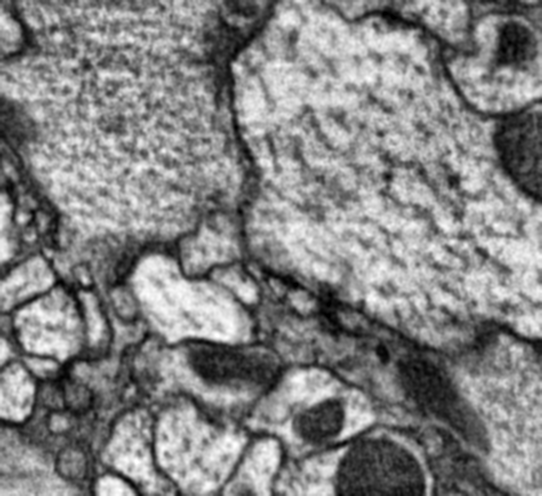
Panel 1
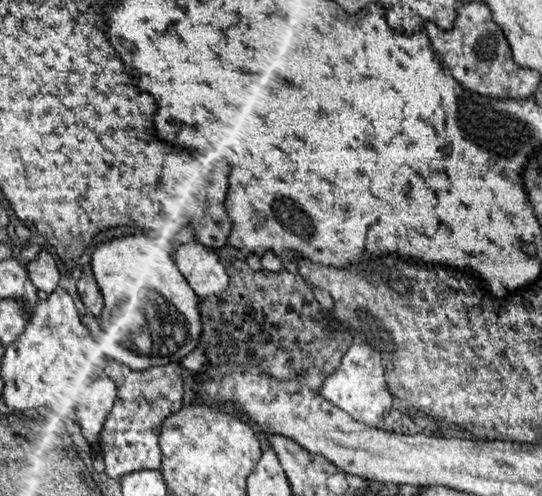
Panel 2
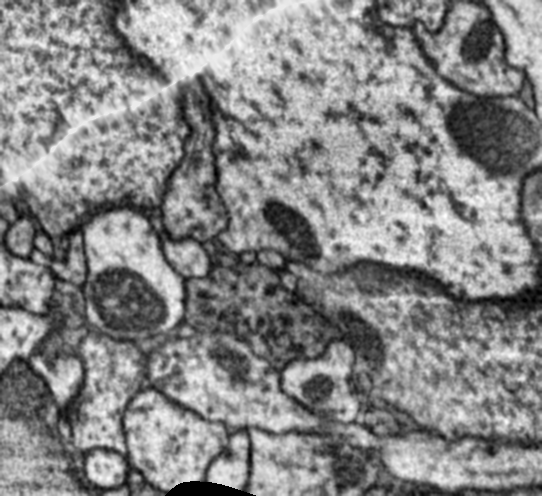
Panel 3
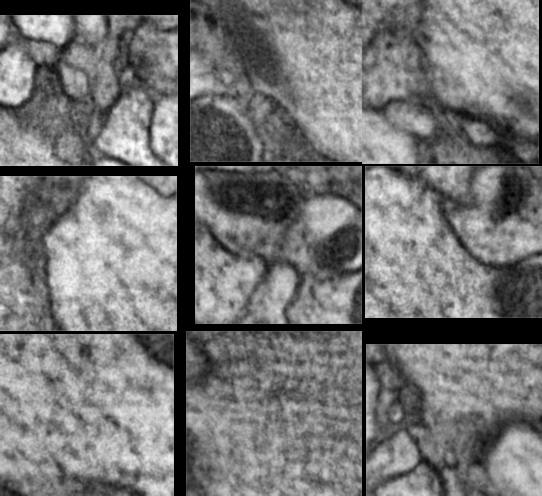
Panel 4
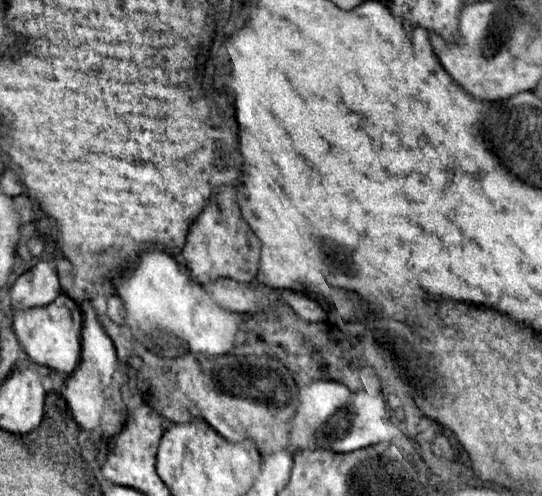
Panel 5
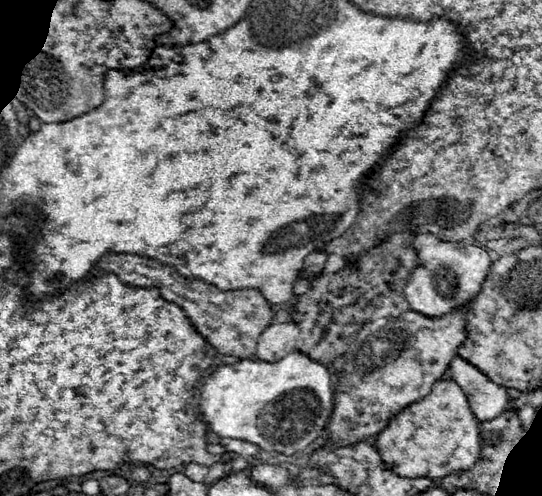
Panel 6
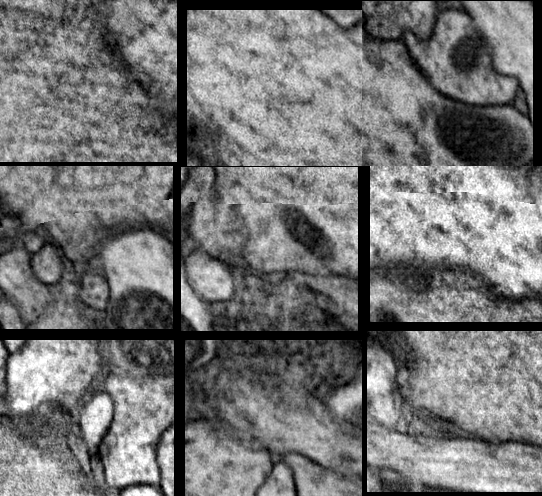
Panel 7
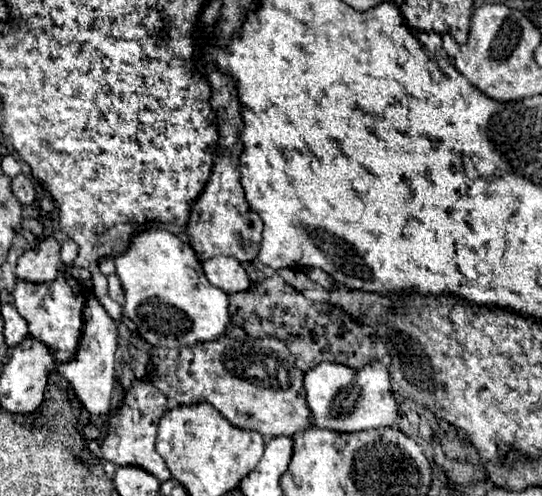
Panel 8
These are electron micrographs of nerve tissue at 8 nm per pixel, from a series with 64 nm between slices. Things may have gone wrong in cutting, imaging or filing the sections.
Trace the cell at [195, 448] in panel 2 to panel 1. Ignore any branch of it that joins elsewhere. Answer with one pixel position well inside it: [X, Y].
[199, 452]

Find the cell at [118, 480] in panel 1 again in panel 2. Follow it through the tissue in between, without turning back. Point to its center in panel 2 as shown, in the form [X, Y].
[148, 488]

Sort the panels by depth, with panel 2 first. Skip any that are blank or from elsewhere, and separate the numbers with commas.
2, 7, 3, 6, 8, 5, 4, 1

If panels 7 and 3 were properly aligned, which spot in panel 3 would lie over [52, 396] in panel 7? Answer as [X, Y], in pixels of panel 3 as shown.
[23, 358]

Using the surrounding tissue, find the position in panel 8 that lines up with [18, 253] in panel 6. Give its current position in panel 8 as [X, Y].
[186, 1]

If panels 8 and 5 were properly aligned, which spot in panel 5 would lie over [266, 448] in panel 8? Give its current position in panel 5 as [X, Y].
[264, 467]

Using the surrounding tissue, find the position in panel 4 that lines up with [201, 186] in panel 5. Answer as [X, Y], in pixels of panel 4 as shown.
[373, 9]

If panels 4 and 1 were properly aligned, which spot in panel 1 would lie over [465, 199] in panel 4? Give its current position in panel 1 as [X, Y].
[462, 47]

